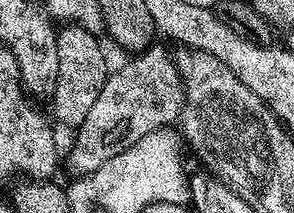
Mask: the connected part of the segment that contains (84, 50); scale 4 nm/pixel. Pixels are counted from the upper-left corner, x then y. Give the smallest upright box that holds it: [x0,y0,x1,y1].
[49,22,107,129]

